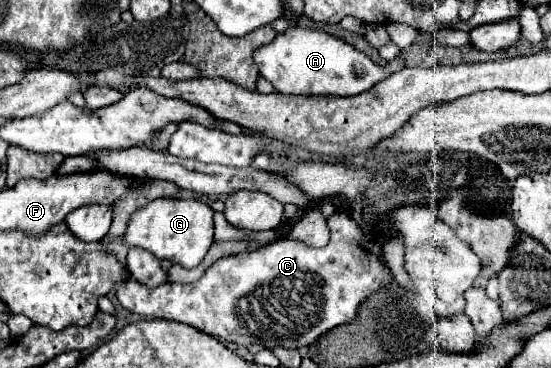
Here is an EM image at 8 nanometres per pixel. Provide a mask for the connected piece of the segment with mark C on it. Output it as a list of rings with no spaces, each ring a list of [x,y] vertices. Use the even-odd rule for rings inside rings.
[[[347,212],[331,214],[327,218],[327,226],[331,232],[331,240],[323,248],[313,248],[293,238],[279,238],[253,252],[241,252],[235,256],[219,258],[215,264],[211,264],[205,270],[203,278],[193,284],[165,282],[155,288],[147,288],[141,282],[131,280],[117,288],[117,298],[129,312],[135,312],[139,316],[183,322],[209,336],[221,336],[229,342],[237,342],[243,346],[249,344],[263,344],[267,348],[309,346],[319,336],[323,336],[325,330],[333,330],[333,326],[343,326],[353,322],[359,304],[373,292],[379,292],[379,288],[389,286],[389,282],[393,280],[383,252],[385,236],[361,230],[361,226]]]

